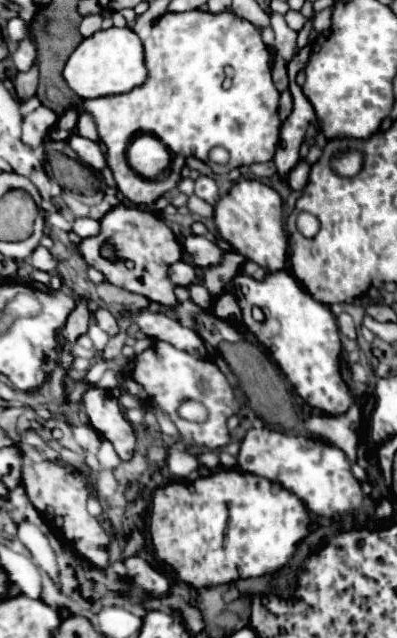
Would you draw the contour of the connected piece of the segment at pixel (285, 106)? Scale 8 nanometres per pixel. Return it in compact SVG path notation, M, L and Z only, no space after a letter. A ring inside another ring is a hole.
M290 91L280 93L280 105L278 105L278 117L284 121L292 113L292 95Z

